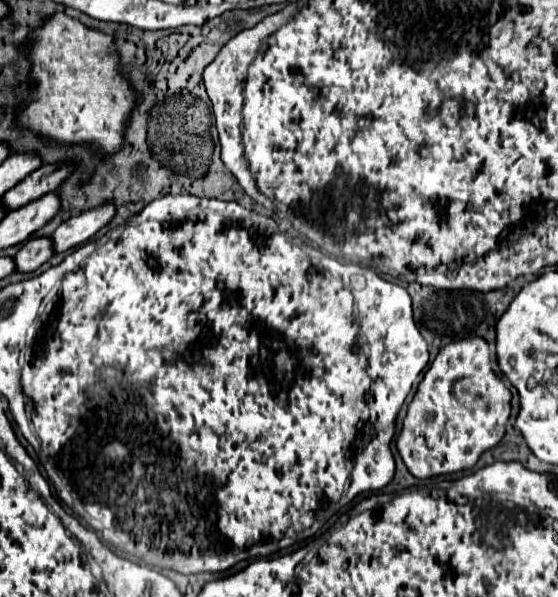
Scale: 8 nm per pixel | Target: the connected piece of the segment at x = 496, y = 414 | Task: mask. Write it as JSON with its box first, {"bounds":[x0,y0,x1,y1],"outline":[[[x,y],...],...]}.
{"bounds":[397,338,511,478],"outline":[[[483,338],[457,340],[443,346],[431,366],[427,368],[415,398],[407,406],[407,416],[403,420],[401,432],[397,436],[397,450],[415,478],[431,478],[441,474],[455,474],[469,470],[477,464],[479,456],[493,448],[505,434],[507,420],[511,416],[511,392],[501,384],[497,374],[489,364],[489,346]]]}

